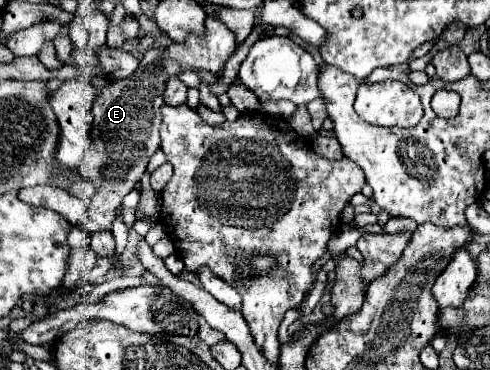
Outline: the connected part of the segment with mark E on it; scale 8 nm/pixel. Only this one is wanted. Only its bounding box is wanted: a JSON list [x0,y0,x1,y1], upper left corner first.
[88,16,236,230]

